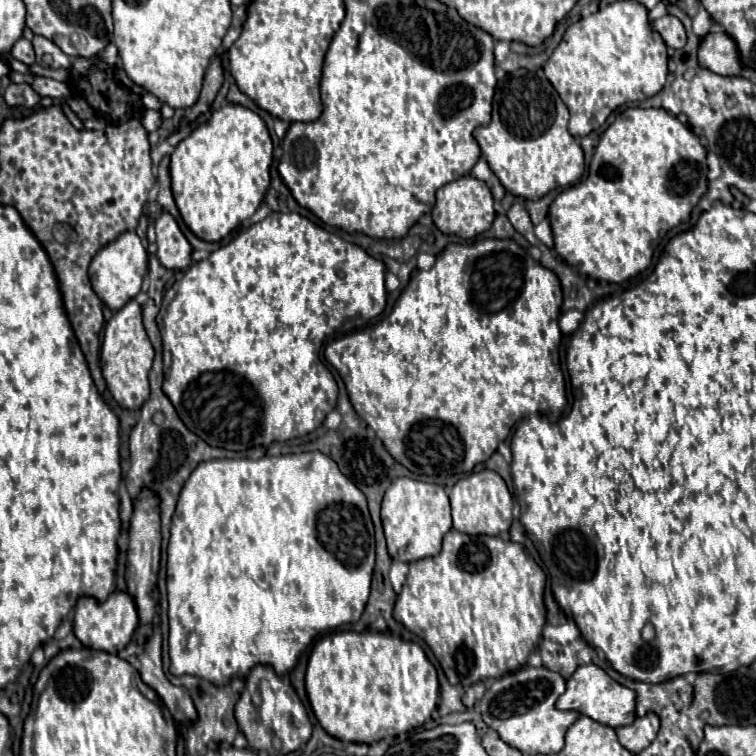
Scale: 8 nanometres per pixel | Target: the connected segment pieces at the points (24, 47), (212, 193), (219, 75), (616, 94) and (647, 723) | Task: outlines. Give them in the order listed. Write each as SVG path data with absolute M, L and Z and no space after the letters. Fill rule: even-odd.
M24 37L16 41L16 45L12 47L10 55L12 55L14 59L18 59L18 61L26 63L26 65L32 65L32 63L34 63L34 49L32 49L32 43L30 43L30 41L26 41Z
M224 103L212 117L198 125L186 139L182 139L170 155L170 187L176 207L186 227L202 241L220 241L260 207L264 193L270 185L272 139L264 121L250 109L234 103Z
M216 55L216 57L212 59L212 63L210 63L208 71L206 71L206 77L204 77L204 87L202 87L200 99L198 99L198 103L196 103L196 105L188 111L188 115L182 119L182 125L190 123L190 121L192 121L192 119L196 119L200 113L206 113L206 111L208 111L208 107L210 107L210 103L214 101L216 93L220 91L222 83L224 83L222 57L220 57L220 55Z
M616 1L572 23L546 61L544 73L570 111L570 135L584 137L604 125L618 105L654 97L664 87L668 77L668 51L662 37L652 31L644 5Z
M648 713L646 717L636 717L632 725L618 727L616 735L618 735L618 741L622 743L622 747L626 747L634 755L638 755L642 749L646 749L656 739L658 727L660 727L658 717L654 713Z

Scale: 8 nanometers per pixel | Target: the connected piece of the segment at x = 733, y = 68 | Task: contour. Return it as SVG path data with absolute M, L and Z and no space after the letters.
M708 33L700 39L698 65L718 75L740 75L740 57L736 43L726 33Z

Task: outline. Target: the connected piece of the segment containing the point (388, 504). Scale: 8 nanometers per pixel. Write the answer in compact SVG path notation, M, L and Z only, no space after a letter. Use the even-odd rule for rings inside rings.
M398 477L384 493L382 527L386 535L388 555L394 561L412 563L436 555L440 551L444 533L452 529L451 507L445 487L408 477Z

